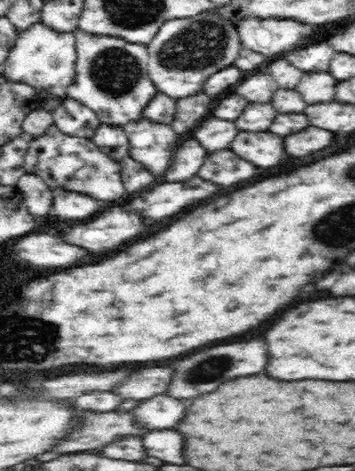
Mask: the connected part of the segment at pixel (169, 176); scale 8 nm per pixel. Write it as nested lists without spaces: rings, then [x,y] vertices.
[[[185,139],[175,151],[171,167],[165,171],[165,182],[182,182],[195,177],[207,151],[197,139]]]

